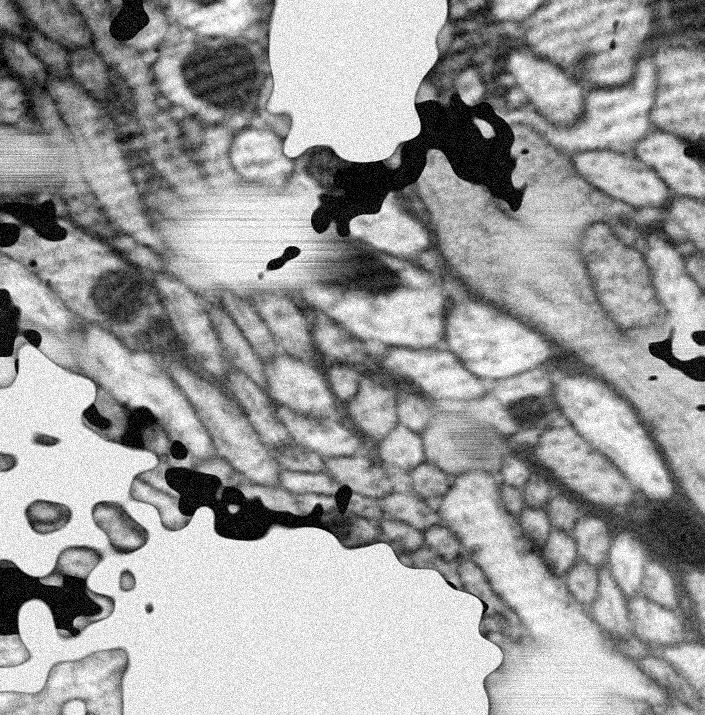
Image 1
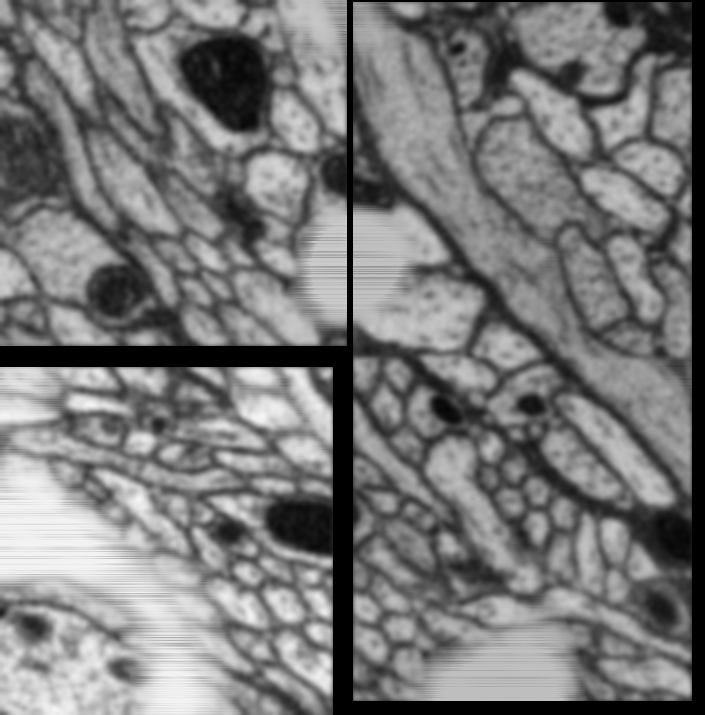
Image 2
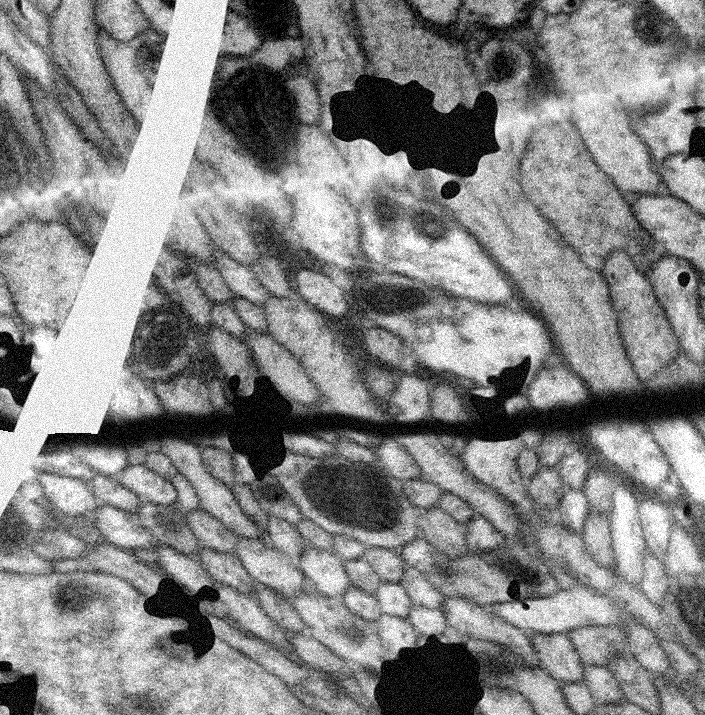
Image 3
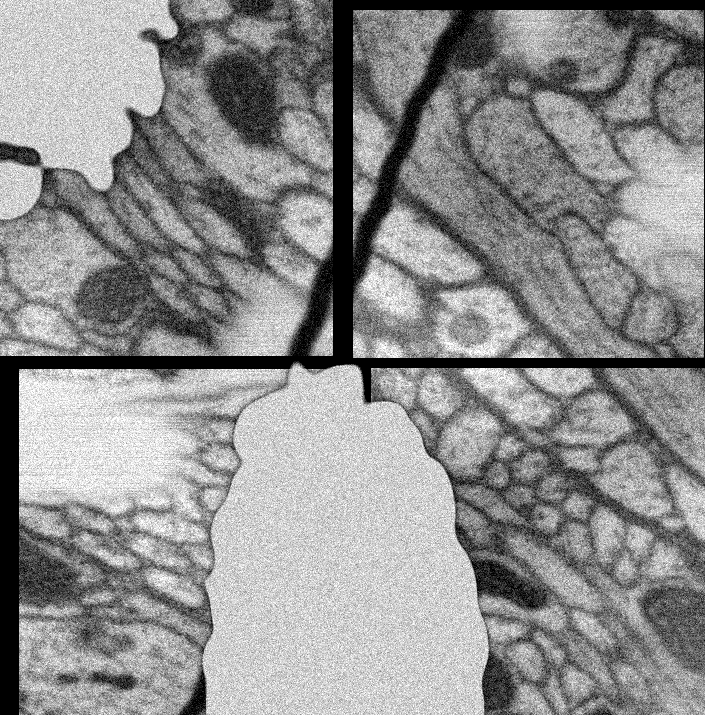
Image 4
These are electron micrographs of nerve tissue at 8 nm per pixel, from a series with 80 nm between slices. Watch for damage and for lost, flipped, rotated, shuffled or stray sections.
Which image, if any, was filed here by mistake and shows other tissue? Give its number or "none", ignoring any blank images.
none

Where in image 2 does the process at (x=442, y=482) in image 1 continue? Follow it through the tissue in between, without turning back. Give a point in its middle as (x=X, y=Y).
(x=411, y=448)

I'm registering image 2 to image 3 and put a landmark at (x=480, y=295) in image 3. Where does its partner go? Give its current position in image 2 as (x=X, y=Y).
(x=432, y=265)

